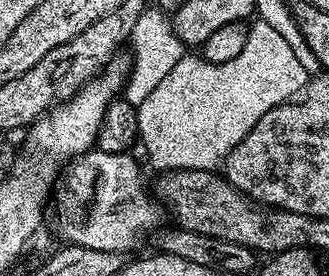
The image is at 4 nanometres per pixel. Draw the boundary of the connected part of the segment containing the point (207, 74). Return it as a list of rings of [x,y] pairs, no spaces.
[[[262,23],[252,24],[244,48],[232,60],[213,63],[199,55],[184,55],[145,101],[136,106],[140,146],[143,145],[150,165],[159,173],[216,170],[252,131],[253,125],[269,109],[296,98],[307,86],[308,78],[308,71],[303,69],[291,46],[276,30]]]

